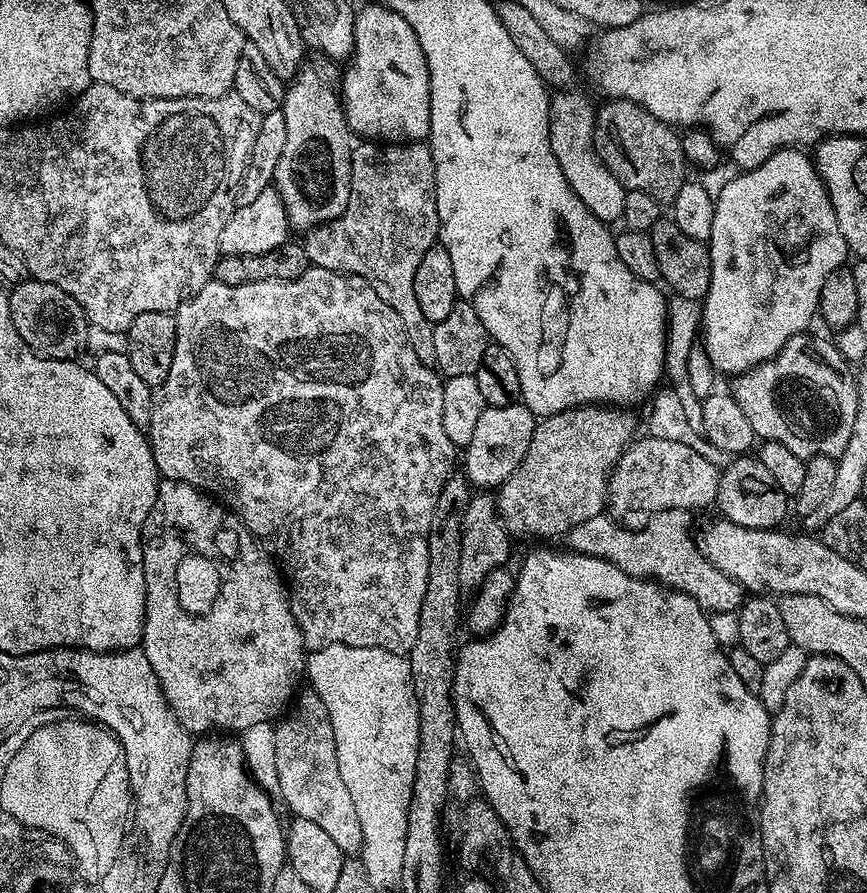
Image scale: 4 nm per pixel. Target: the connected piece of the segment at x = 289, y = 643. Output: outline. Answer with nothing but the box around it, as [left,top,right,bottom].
[140,479,306,734]

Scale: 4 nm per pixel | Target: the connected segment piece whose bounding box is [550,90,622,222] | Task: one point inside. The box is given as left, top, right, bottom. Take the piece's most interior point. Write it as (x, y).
(571, 115)

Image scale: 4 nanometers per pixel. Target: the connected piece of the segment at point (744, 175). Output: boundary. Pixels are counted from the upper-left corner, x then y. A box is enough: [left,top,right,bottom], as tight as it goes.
[702,148,850,378]

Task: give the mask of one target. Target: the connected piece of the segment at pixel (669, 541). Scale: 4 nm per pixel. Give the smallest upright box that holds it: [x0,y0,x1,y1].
[566,508,746,613]

